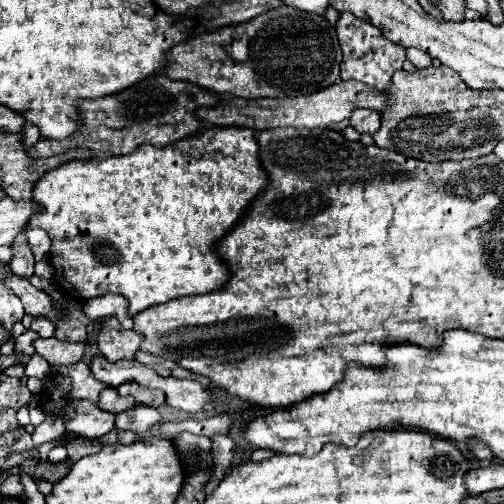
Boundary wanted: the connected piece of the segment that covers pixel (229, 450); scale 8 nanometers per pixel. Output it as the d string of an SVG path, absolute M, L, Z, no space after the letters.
M215 434L213 438L213 462L215 462L215 474L213 480L207 484L207 494L219 484L219 480L225 476L227 468L231 466L231 458L235 452L235 442L229 436Z

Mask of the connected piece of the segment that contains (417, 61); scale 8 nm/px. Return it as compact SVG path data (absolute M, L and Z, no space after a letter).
M407 48L407 50L405 50L405 54L407 54L407 60L411 60L417 68L427 68L427 66L431 64L431 56L427 56L427 54L425 54L425 52L421 52L421 50Z

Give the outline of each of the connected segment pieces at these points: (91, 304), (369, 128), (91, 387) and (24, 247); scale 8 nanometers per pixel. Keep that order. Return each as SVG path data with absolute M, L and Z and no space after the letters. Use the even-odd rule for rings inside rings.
M103 294L85 302L87 318L101 320L105 316L117 316L125 328L133 328L133 318L127 316L127 300L117 294Z
M355 108L355 112L351 114L349 118L349 124L359 132L369 132L369 134L375 134L379 130L379 122L381 122L381 114L377 112L371 112L371 110L365 110L365 108Z
M79 362L79 366L71 366L71 396L73 398L87 398L91 402L97 402L99 392L103 390L103 382L95 380L89 372L89 366L85 362ZM79 368L79 370L77 370Z
M23 228L23 232L19 232L19 236L15 238L15 242L11 244L11 250L13 250L13 258L9 262L11 270L19 276L31 276L33 274L33 254L29 250L29 244L27 244L27 228Z

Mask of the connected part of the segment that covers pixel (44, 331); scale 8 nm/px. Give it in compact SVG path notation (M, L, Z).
M39 316L39 320L33 320L33 322L31 322L31 328L33 328L41 338L49 338L49 336L53 336L53 332L55 332L55 324L51 324L49 320L43 320L41 316Z

